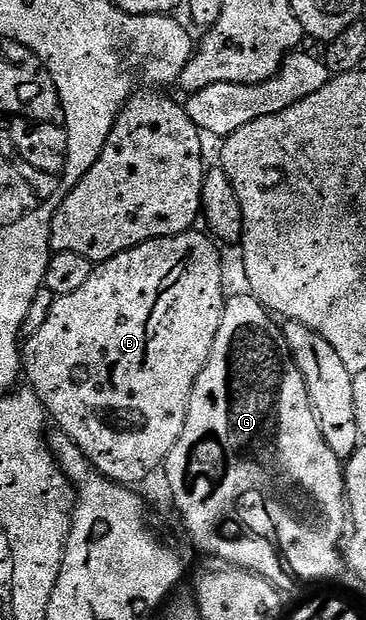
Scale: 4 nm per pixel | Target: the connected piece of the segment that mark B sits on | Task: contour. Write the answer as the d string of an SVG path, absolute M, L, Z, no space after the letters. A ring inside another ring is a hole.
M198 229L186 230L183 234L169 236L168 238L154 238L143 242L140 246L134 246L121 251L107 262L98 263L85 283L85 288L77 288L77 292L60 294L54 299L51 311L47 319L35 330L35 335L25 342L25 378L28 378L30 389L43 402L48 415L59 425L58 429L66 434L88 462L99 471L100 474L118 482L120 486L134 487L134 482L143 482L155 469L166 463L169 452L177 444L181 432L185 432L185 424L189 416L189 404L193 396L193 388L201 376L201 372L207 367L211 353L217 340L217 332L221 328L223 319L223 258L219 255L220 247L206 233L198 234Z

